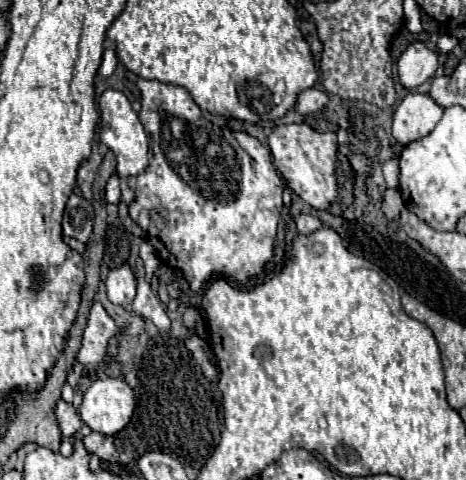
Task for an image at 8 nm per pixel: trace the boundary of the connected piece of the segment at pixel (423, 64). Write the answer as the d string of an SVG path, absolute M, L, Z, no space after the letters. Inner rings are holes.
M414 41L398 59L398 77L406 89L414 89L432 79L438 67L438 53L428 49L426 43Z

